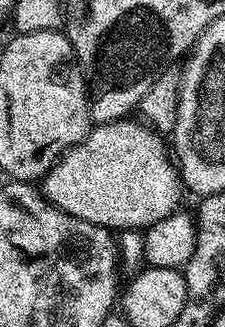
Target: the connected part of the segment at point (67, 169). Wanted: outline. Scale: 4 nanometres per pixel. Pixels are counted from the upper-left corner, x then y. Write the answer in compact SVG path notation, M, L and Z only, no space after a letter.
M125 116L116 122L93 125L77 146L68 147L43 175L44 201L70 216L78 216L78 220L102 226L109 232L140 232L158 224L158 220L166 220L166 216L177 213L181 209L182 183L169 143L143 121L132 120Z

